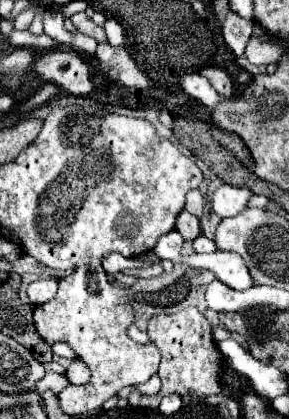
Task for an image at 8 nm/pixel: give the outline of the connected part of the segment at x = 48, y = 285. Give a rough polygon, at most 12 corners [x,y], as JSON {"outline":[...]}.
{"outline":[[57,279],[31,283],[27,295],[33,305],[51,301],[57,293]]}

